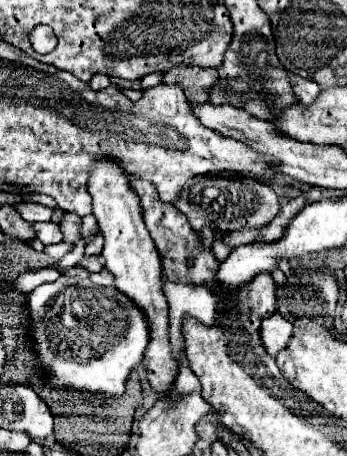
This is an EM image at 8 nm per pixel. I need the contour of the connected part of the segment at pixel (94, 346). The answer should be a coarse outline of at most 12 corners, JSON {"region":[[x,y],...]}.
{"region":[[60,275],[28,295],[52,389],[124,395],[150,325],[116,287]]}

